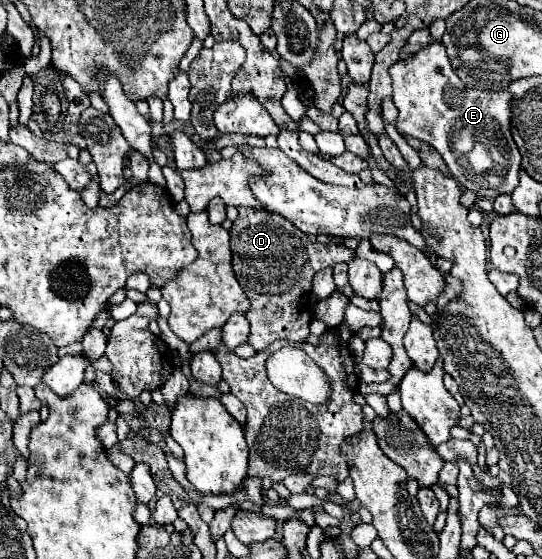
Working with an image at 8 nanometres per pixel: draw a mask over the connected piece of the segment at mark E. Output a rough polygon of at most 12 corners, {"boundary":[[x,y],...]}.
{"boundary":[[441,41],[391,65],[401,135],[479,197],[519,185],[507,91],[467,89]]}

